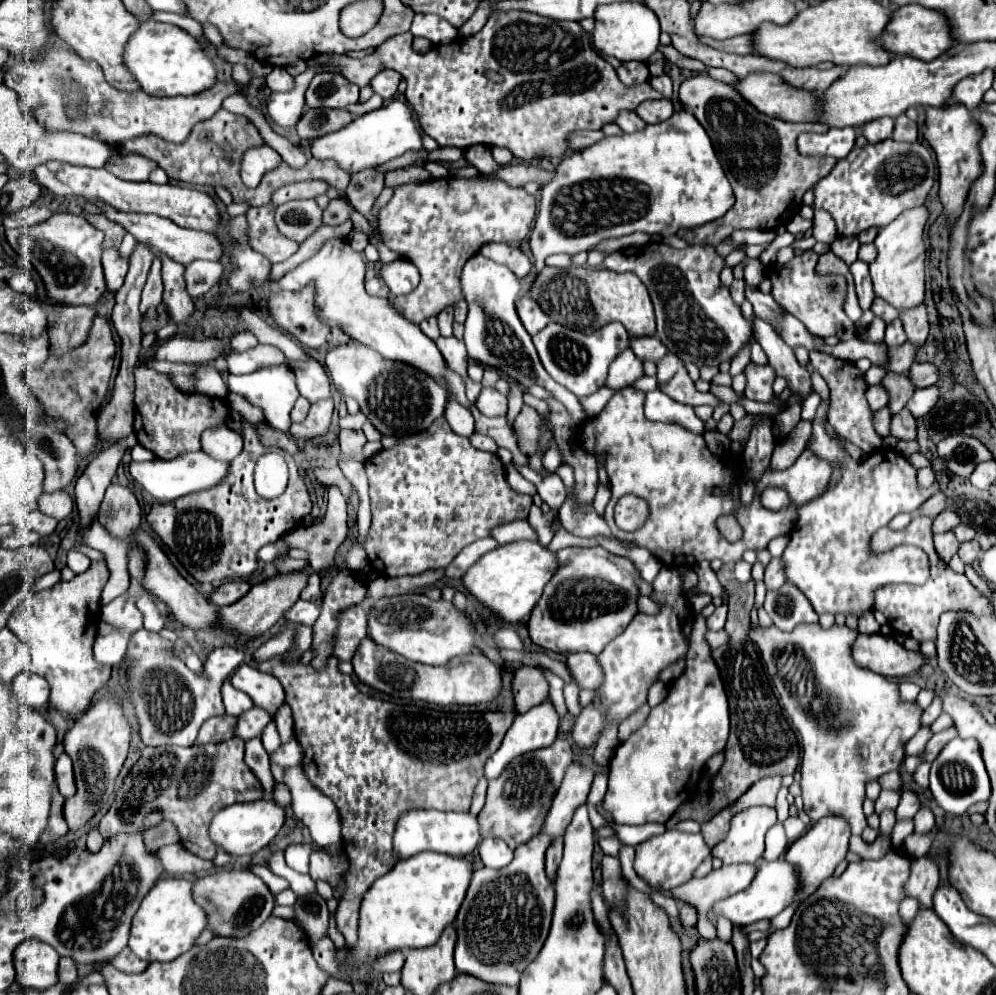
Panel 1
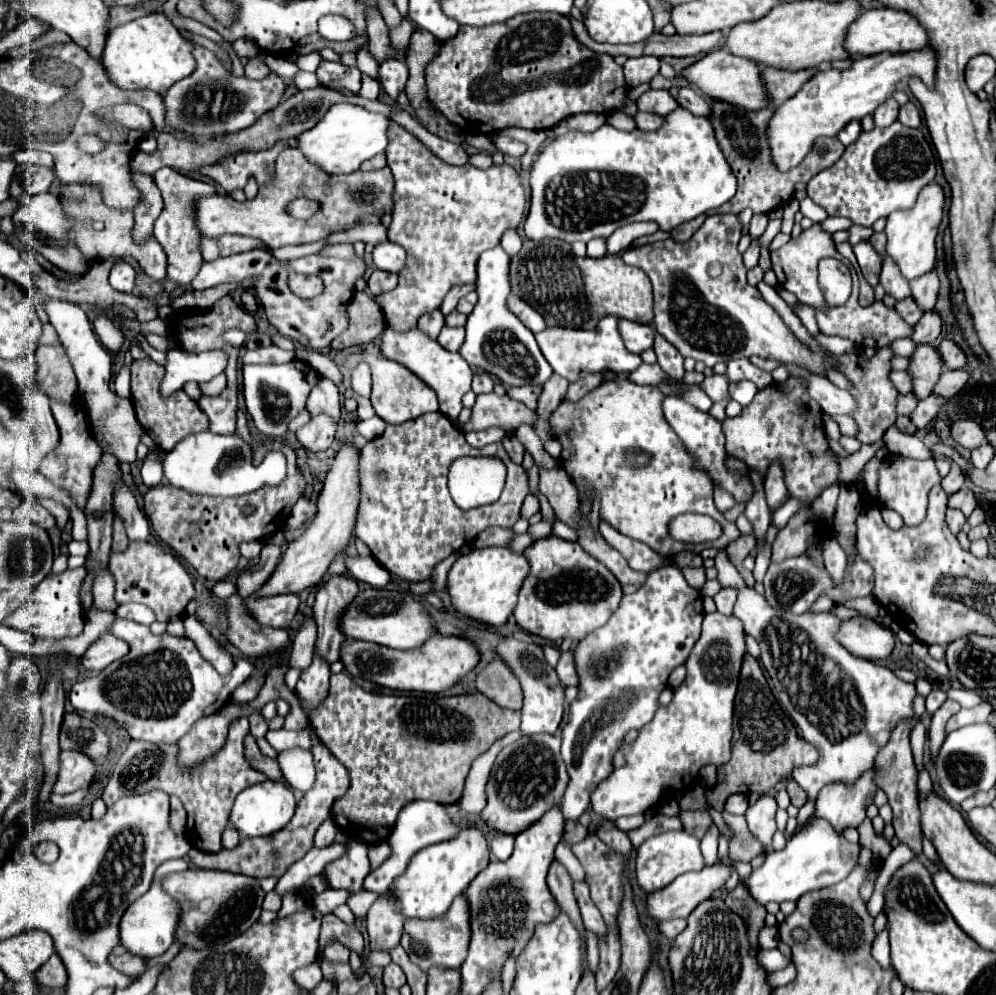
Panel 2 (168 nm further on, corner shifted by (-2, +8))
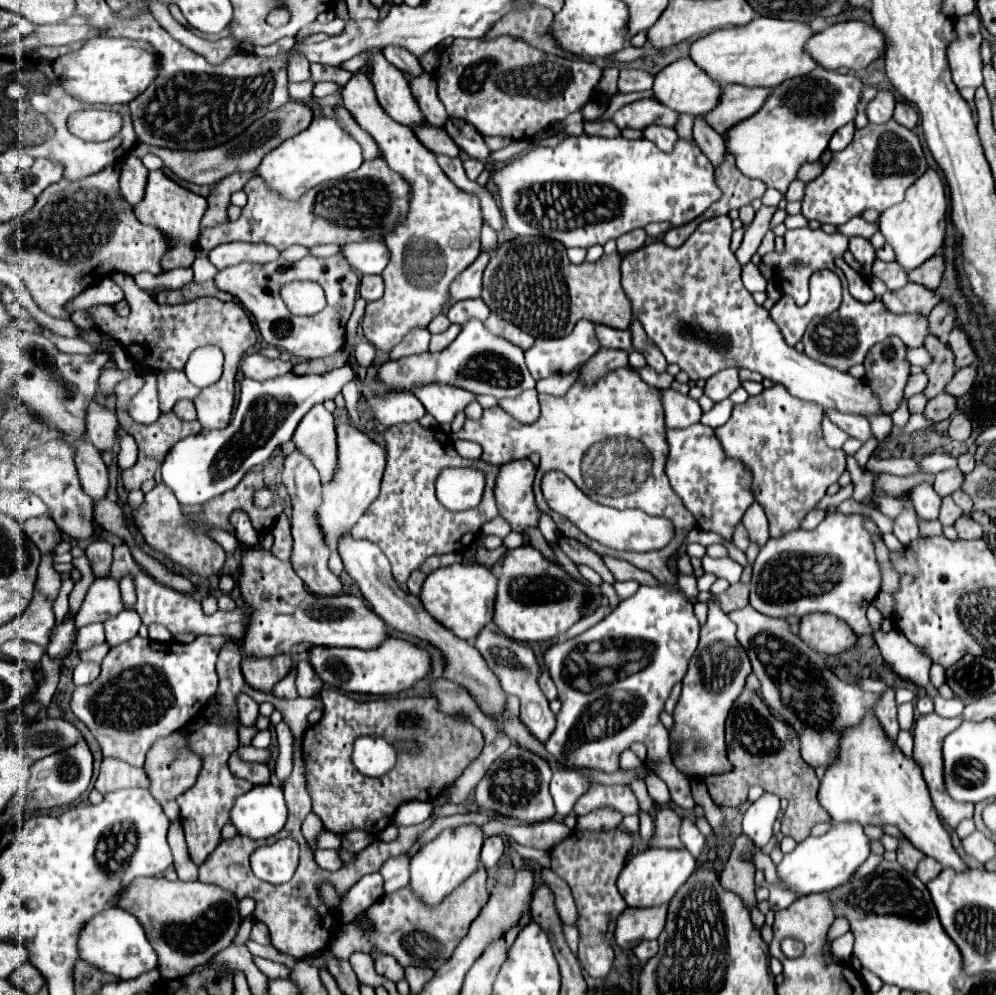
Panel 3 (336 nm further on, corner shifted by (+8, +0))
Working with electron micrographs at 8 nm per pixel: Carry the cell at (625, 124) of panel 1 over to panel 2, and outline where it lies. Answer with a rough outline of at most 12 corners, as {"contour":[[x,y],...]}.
{"contour":[[636,113],[642,131],[656,131],[666,119],[656,113]]}

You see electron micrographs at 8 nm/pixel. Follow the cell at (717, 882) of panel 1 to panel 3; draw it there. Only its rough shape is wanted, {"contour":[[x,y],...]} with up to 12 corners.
{"contour":[[668,903],[626,909],[616,923],[624,949],[664,931]]}

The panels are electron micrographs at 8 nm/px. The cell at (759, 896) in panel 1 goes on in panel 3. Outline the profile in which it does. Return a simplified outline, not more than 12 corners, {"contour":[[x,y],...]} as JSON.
{"contour":[[862,825],[806,837],[776,865],[796,897],[832,891],[870,855]]}

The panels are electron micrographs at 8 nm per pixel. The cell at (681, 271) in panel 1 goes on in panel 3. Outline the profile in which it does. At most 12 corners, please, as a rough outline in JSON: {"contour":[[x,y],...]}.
{"contour":[[732,219],[624,255],[634,317],[694,381],[746,367],[792,395],[880,413],[796,351],[742,285]]}

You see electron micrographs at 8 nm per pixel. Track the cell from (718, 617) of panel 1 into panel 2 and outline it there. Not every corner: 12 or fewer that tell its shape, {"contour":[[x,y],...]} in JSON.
{"contour":[[722,587],[716,595],[716,607],[730,615],[738,597],[738,589]]}

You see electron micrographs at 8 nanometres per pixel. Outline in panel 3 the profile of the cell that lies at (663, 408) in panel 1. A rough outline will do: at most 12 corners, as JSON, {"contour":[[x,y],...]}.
{"contour":[[708,425],[666,429],[666,475],[702,531],[730,539],[748,469]]}

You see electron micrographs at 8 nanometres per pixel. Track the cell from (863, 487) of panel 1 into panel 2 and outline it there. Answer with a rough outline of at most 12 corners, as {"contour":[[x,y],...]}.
{"contour":[[888,457],[878,497],[905,525],[926,517],[934,459]]}

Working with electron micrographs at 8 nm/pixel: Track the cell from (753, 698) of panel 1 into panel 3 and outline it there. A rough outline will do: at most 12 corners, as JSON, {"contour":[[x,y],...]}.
{"contour":[[744,687],[726,719],[732,769],[706,777],[716,805],[750,787],[788,799],[784,835],[830,821],[796,733]]}

